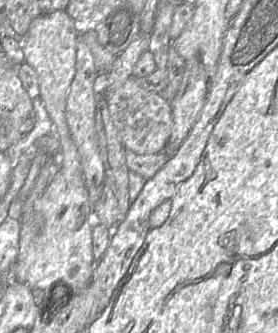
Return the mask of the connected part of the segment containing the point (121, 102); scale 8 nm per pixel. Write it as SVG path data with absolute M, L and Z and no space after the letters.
M130 77L120 88L105 93L110 117L126 150L136 154L158 154L165 150L172 132L170 102L162 93L145 90Z

